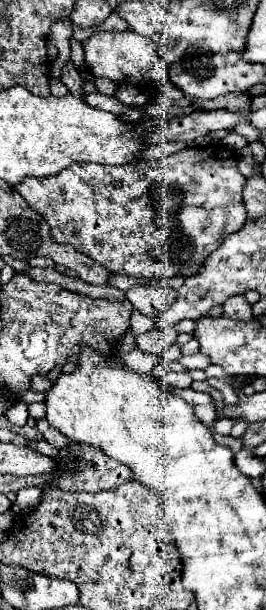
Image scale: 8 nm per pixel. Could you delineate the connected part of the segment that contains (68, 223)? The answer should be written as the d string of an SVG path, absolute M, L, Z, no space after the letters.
M212 144L186 148L162 160L138 160L122 166L76 162L48 178L24 178L16 190L32 210L46 218L56 242L72 244L112 274L130 278L174 278L178 274L196 274L204 258L208 258L212 250L218 250L228 234L242 230L248 220L242 200L244 186L246 178L238 170L236 152Z

